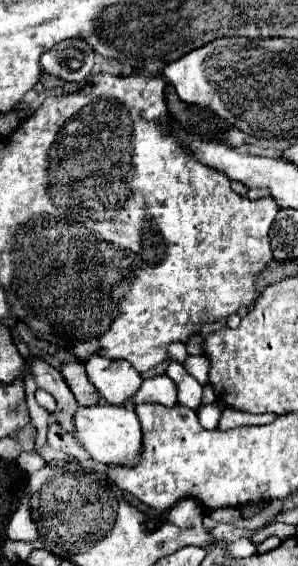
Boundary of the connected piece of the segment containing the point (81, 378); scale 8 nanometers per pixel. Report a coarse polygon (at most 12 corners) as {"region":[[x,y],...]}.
{"region":[[62,362],[60,372],[82,406],[98,404],[80,362]]}

